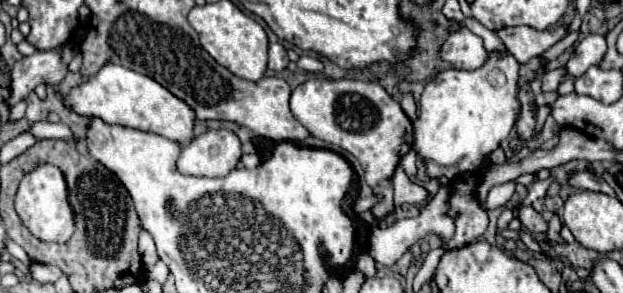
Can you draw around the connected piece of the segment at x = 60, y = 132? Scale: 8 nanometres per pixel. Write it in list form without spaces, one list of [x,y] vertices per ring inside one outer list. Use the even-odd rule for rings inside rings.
[[[37,121],[29,127],[29,131],[35,139],[67,139],[75,141],[71,129],[65,123],[51,123],[51,121]]]

